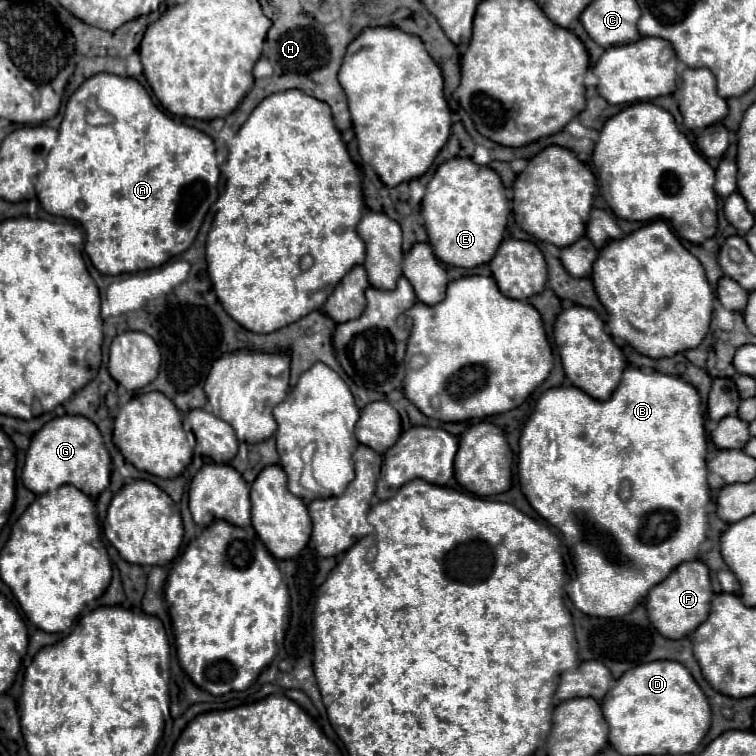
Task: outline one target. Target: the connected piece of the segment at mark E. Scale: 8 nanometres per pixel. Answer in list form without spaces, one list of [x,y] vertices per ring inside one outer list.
[[[451,158],[443,162],[427,184],[421,216],[429,234],[429,244],[443,264],[475,268],[487,264],[503,240],[509,206],[499,174],[487,166],[477,166],[471,158]]]

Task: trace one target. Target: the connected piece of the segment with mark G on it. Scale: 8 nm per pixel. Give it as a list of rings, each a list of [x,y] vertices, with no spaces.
[[[61,416],[47,422],[31,440],[23,466],[23,484],[33,494],[45,494],[59,486],[77,486],[91,498],[97,498],[109,486],[111,457],[97,426],[83,416]]]

